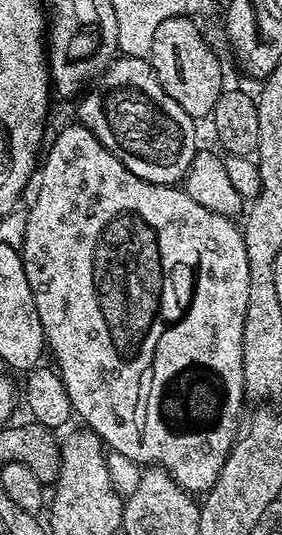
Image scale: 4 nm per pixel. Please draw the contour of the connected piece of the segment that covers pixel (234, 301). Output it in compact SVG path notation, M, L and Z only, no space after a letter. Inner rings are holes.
M73 121L70 127L63 128L47 151L48 147L36 180L37 196L27 207L26 235L19 250L27 273L27 285L31 285L31 297L35 297L35 309L43 325L45 342L51 355L53 351L53 359L57 362L53 362L55 370L66 386L72 410L77 419L85 422L82 424L88 430L100 437L110 452L118 451L133 463L160 467L190 493L210 491L223 469L225 458L239 438L243 427L241 410L247 402L243 385L243 321L247 317L247 289L251 289L251 277L245 232L238 224L237 227L233 224L236 222L230 216L211 213L211 209L203 209L199 201L191 201L180 186L155 185L143 181L143 177L135 177L135 173L131 173L131 169L127 169L127 165L112 155L97 140L95 133L81 126L80 122Z

